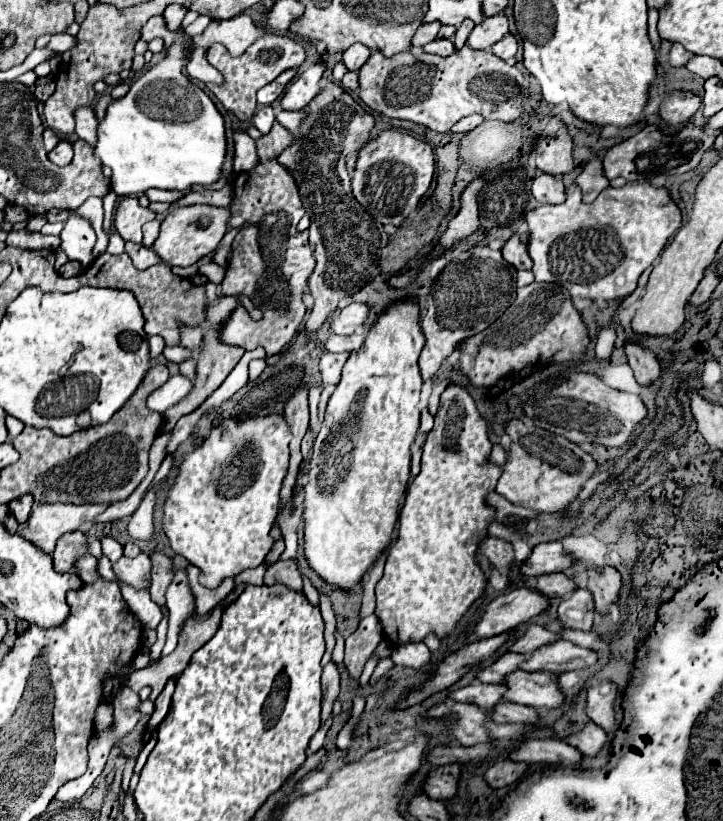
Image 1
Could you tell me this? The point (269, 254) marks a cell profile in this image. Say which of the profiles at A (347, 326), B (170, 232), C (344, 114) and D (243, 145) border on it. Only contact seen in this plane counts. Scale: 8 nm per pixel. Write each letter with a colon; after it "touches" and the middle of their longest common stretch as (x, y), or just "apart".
A: apart
B: touches (230, 217)
C: touches (292, 174)
D: touches (255, 164)

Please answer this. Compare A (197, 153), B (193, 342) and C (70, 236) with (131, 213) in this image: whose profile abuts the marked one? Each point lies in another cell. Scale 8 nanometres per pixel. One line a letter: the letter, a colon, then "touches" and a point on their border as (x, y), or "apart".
A: touches (128, 195)
B: apart
C: apart

